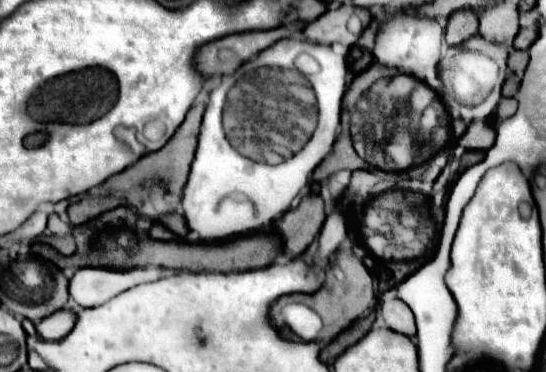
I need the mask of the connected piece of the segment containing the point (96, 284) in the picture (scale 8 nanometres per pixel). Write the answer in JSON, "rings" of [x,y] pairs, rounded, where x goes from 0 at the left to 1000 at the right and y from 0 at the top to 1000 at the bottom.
{"rings":[[[247,718],[247,723],[141,723],[126,755],[126,793],[148,825],[178,825],[196,815],[203,798],[269,761],[288,755],[295,734],[284,718]]]}

